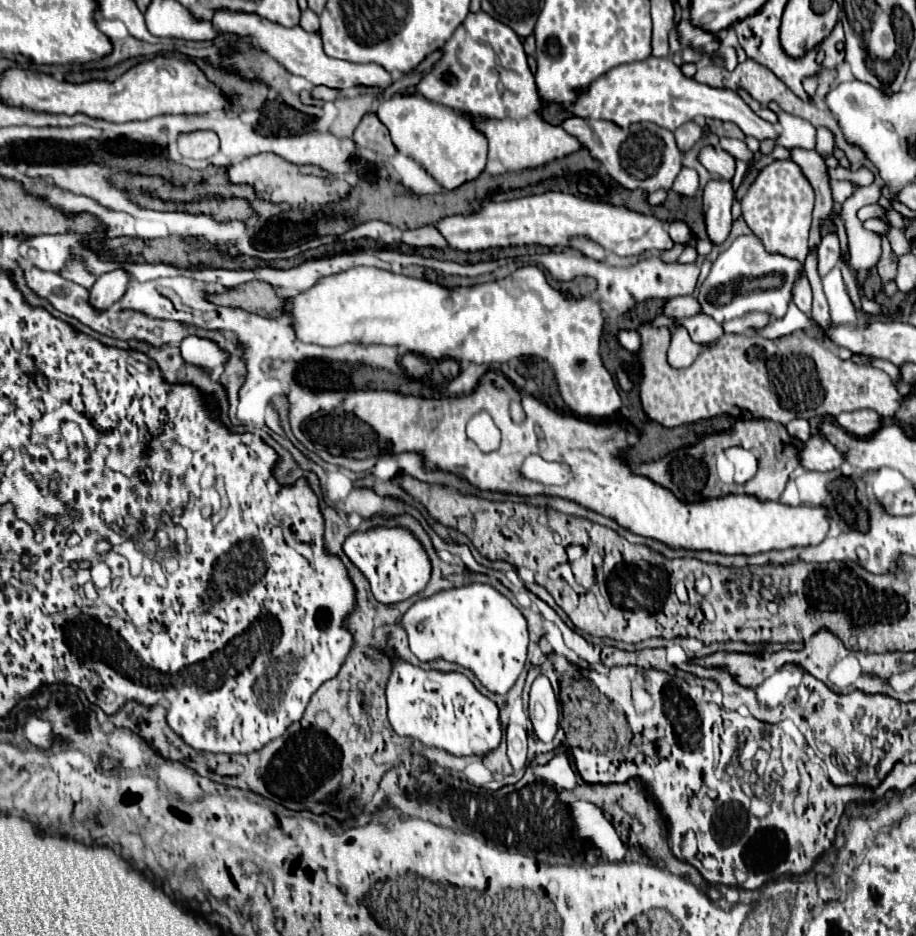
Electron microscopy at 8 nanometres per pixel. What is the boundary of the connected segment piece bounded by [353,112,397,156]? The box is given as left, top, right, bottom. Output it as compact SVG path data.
M367 112L361 118L361 122L359 122L359 126L353 134L353 140L363 148L369 148L373 152L381 152L381 154L387 154L387 156L397 152L397 148L391 142L389 130L373 112Z

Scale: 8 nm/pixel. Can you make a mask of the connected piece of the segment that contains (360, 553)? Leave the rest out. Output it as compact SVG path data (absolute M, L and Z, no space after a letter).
M371 528L367 532L355 532L343 542L343 552L363 572L377 602L387 606L421 592L431 578L431 564L423 546L405 528Z

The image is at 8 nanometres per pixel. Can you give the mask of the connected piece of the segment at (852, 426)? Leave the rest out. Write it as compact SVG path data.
M855 410L839 414L835 422L855 436L869 436L881 426L881 416L875 410Z

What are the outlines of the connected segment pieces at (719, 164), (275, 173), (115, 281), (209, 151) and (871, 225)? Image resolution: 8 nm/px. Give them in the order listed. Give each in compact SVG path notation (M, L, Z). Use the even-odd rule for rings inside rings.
M705 146L699 154L699 160L709 172L719 174L723 180L733 180L733 176L735 176L735 158L731 154L727 154L725 150Z
M255 154L239 164L223 166L223 172L231 184L251 184L259 198L289 206L327 206L329 202L335 204L345 198L351 188L347 182L331 178L325 170L317 166L297 166L277 154Z
M113 270L97 278L97 282L89 290L89 304L95 310L109 310L115 302L121 300L129 284L129 276L125 270Z
M191 132L179 136L179 152L183 158L207 160L219 152L219 138L215 132Z
M886 218L869 219L869 220L873 220L873 222L863 222L864 228L873 231L877 235L879 235L881 239L887 238L885 236L887 234L887 230L890 227L888 220Z

